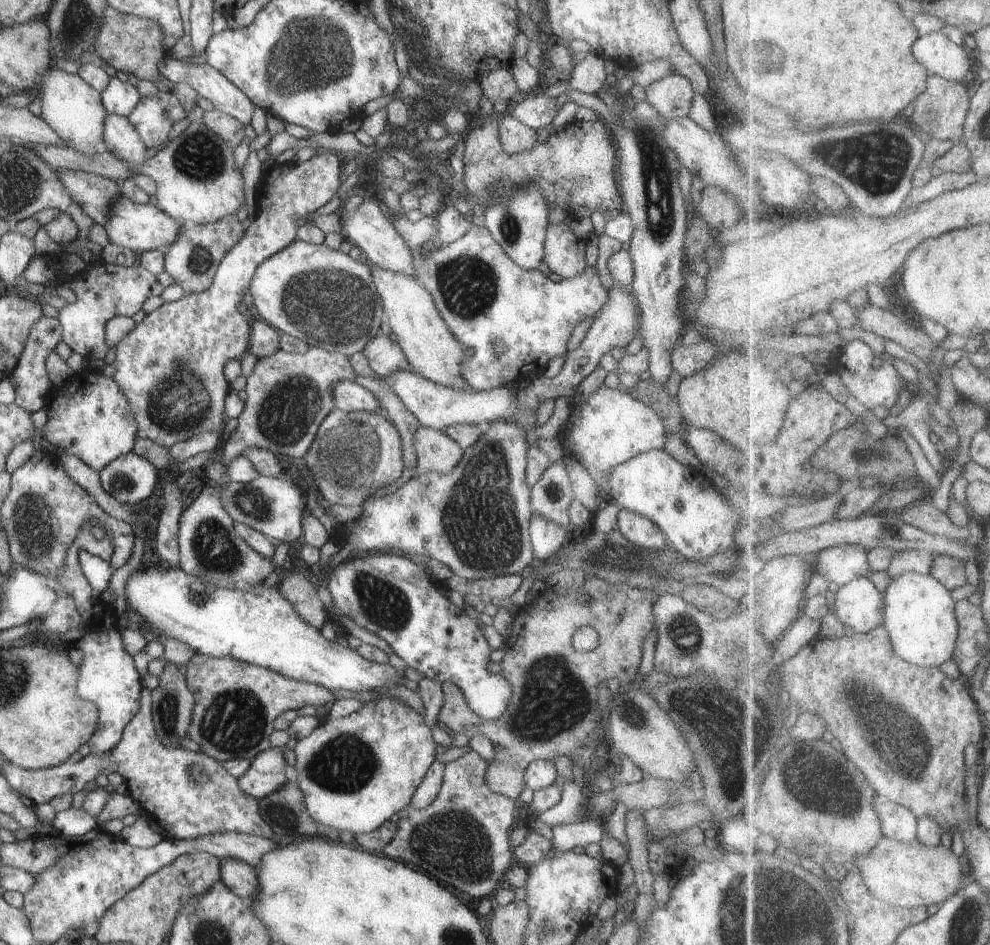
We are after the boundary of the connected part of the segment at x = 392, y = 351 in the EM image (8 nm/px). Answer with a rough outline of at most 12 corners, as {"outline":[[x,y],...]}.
{"outline":[[374,335],[361,350],[378,378],[410,370],[396,341]]}

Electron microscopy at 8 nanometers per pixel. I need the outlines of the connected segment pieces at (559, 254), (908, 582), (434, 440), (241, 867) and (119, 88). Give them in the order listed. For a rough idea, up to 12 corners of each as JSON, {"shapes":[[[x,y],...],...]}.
{"shapes":[[[549,224],[543,260],[563,279],[587,267],[570,224]],[[902,573],[885,625],[902,658],[939,667],[957,652],[952,592],[933,574]],[[418,427],[414,477],[450,472],[463,448],[446,433]],[[220,860],[219,880],[243,901],[261,889],[256,869]],[[112,77],[101,92],[108,114],[127,117],[141,101],[133,81]]]}

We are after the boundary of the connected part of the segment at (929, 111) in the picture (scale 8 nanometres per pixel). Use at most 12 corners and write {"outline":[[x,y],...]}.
{"outline":[[929,78],[916,100],[927,139],[961,142],[973,96],[966,83]]}

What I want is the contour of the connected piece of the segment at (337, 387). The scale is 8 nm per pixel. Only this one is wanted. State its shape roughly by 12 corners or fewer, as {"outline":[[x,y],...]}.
{"outline":[[354,380],[337,382],[334,406],[384,413],[377,396]]}

